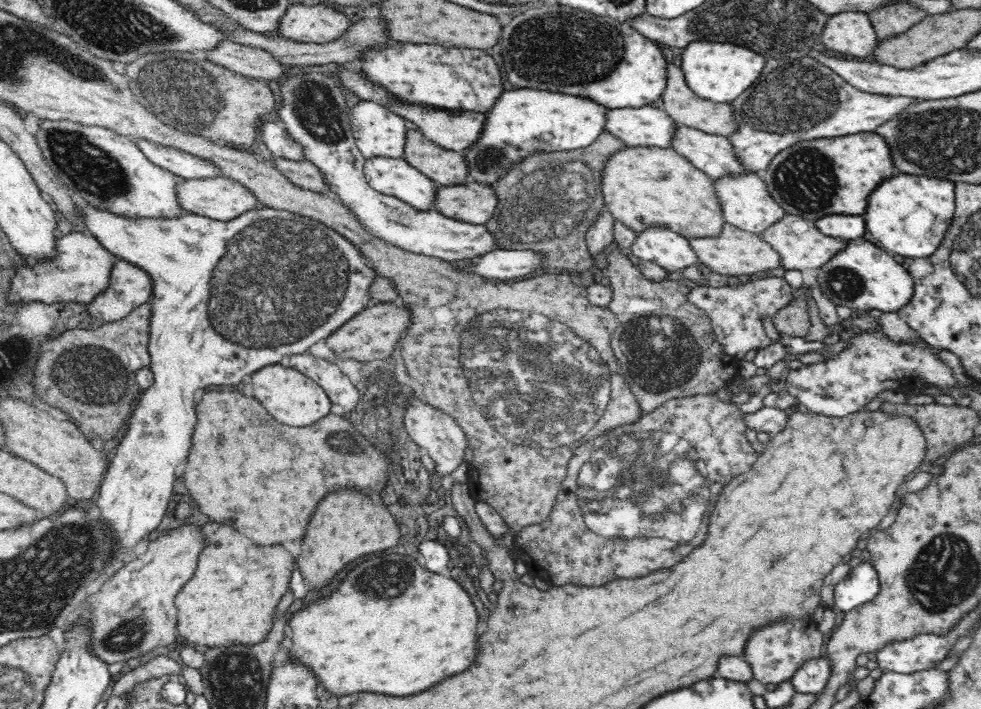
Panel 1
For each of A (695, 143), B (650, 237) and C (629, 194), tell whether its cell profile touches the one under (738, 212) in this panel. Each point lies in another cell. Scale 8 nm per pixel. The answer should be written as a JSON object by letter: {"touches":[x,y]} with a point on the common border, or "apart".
{"A":{"touches":[734,176]},"B":"apart","C":{"touches":[719,201]}}

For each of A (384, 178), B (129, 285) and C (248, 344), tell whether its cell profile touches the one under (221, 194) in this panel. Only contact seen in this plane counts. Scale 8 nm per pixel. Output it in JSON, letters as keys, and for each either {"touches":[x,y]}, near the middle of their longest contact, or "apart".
{"A":"apart","B":"apart","C":{"touches":[223,220]}}

